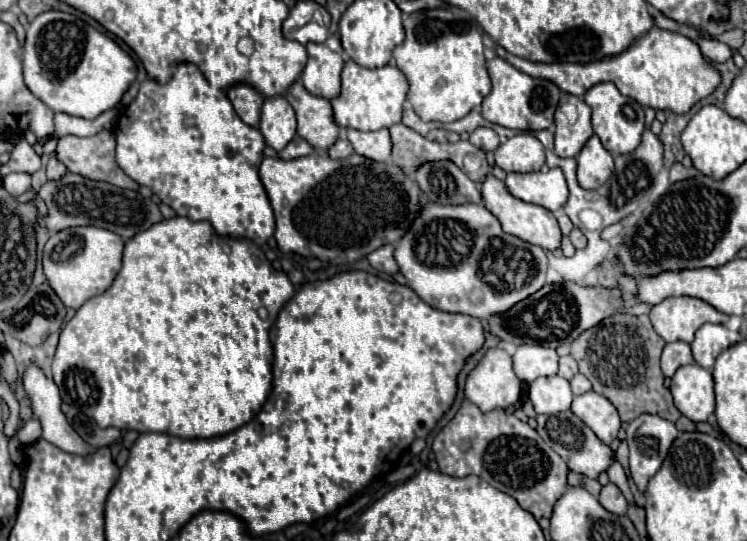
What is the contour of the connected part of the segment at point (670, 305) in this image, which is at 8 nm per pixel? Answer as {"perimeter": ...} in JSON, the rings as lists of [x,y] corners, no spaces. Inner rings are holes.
{"perimeter":[[[668,297],[650,309],[654,331],[670,341],[692,343],[694,333],[704,323],[726,323],[728,315],[696,297]]]}

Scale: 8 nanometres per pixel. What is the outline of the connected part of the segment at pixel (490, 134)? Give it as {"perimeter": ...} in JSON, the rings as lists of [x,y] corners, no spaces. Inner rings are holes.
{"perimeter":[[[478,127],[476,131],[470,133],[470,143],[482,151],[494,151],[500,145],[500,139],[494,129],[488,127]]]}

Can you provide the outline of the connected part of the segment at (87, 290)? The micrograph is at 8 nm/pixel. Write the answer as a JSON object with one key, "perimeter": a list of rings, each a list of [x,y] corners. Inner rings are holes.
{"perimeter":[[[72,227],[54,233],[44,247],[44,275],[66,307],[78,309],[94,295],[104,293],[122,267],[122,237],[100,227]]]}

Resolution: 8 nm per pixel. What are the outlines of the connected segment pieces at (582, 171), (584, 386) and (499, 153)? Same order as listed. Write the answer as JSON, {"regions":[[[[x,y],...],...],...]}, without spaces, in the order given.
{"regions":[[[[592,135],[582,147],[578,159],[578,183],[584,189],[598,189],[614,171],[614,159],[604,149],[598,135]]],[[[578,373],[578,375],[574,375],[574,377],[570,379],[570,387],[572,387],[572,393],[574,393],[574,395],[582,395],[582,393],[586,393],[586,391],[592,389],[590,381],[588,381],[582,373]]],[[[520,133],[510,137],[506,143],[502,143],[494,151],[494,157],[496,157],[496,165],[506,173],[540,171],[544,165],[544,147],[534,135]]]]}

